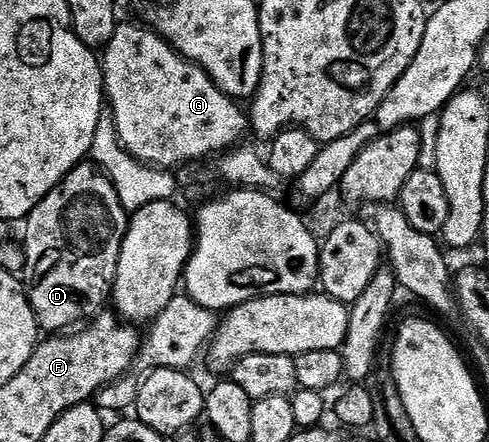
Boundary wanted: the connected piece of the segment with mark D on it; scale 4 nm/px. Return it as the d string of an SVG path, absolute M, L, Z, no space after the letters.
M94 164L74 166L63 177L63 182L57 184L57 188L53 188L53 192L49 192L49 196L45 196L41 204L37 204L37 208L33 208L33 212L25 220L25 227L27 226L25 289L35 319L39 321L40 331L70 331L94 319L106 307L103 305L108 305L112 297L112 286L117 276L118 258L121 256L128 221L129 212L121 204L117 190L113 188L107 175Z

